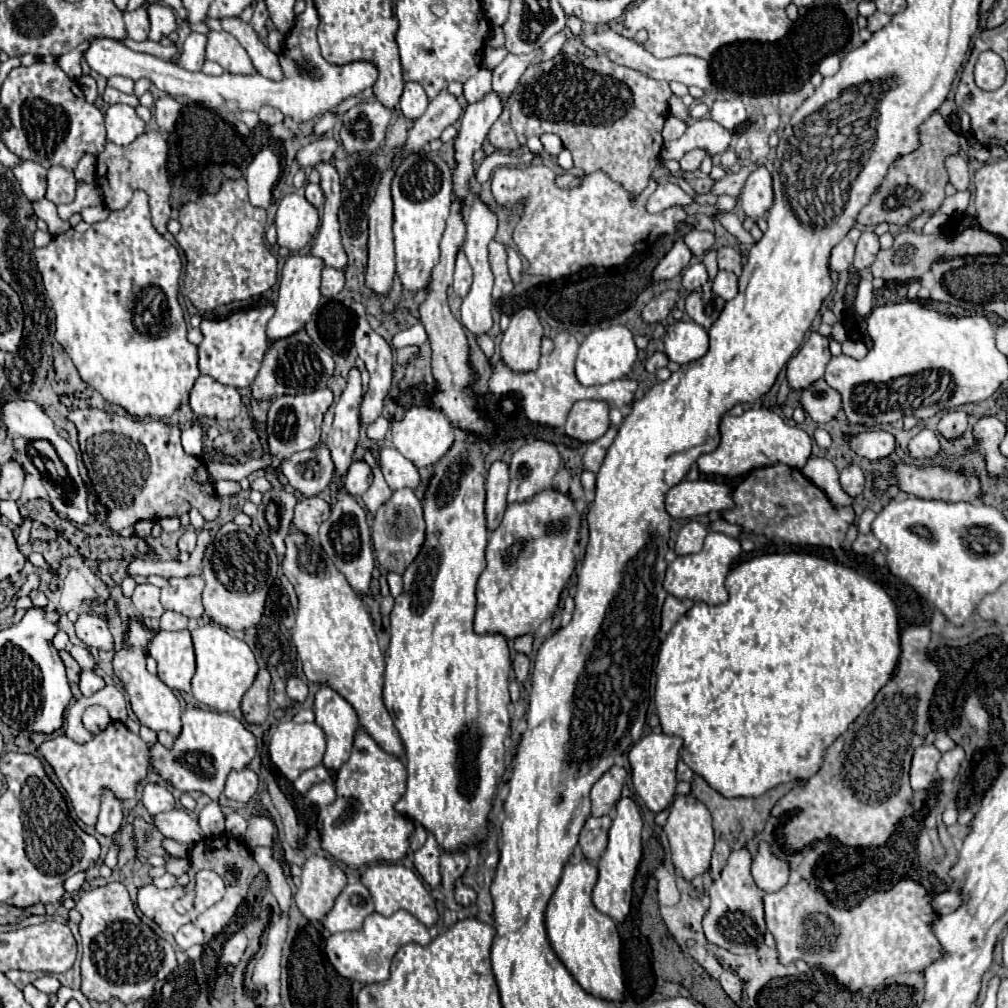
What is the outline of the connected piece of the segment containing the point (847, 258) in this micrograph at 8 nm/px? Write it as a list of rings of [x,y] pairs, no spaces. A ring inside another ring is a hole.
[[[853,227],[843,241],[839,241],[833,251],[831,251],[831,259],[829,259],[829,269],[831,271],[847,271],[853,263],[853,251],[855,251],[855,245],[857,245],[857,239],[861,235],[861,229],[859,227]]]

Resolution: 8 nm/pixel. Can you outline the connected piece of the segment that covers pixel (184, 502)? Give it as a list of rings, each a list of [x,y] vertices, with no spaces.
[[[77,409],[67,415],[69,421],[77,425],[79,445],[83,453],[85,467],[95,485],[95,491],[105,507],[109,507],[109,529],[123,531],[135,525],[141,519],[163,519],[163,517],[181,517],[191,507],[199,509],[205,521],[213,521],[219,515],[221,501],[215,495],[215,489],[209,481],[205,463],[199,457],[191,457],[181,447],[181,431],[177,425],[167,425],[159,419],[147,423],[133,417],[121,417],[101,409]]]

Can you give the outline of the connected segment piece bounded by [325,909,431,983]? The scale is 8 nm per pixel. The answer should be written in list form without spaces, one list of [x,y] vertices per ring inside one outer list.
[[[397,911],[391,917],[383,917],[379,913],[367,915],[359,931],[345,931],[335,933],[327,939],[325,953],[331,961],[331,965],[337,969],[337,973],[345,979],[355,979],[359,983],[379,983],[389,979],[389,965],[393,955],[399,951],[399,947],[407,943],[419,943],[429,945],[431,937],[427,927],[413,917],[409,911]]]

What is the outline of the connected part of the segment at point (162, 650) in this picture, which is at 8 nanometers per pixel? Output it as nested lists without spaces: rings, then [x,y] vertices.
[[[157,631],[149,643],[149,655],[157,661],[159,679],[173,691],[191,693],[195,653],[189,631]]]

